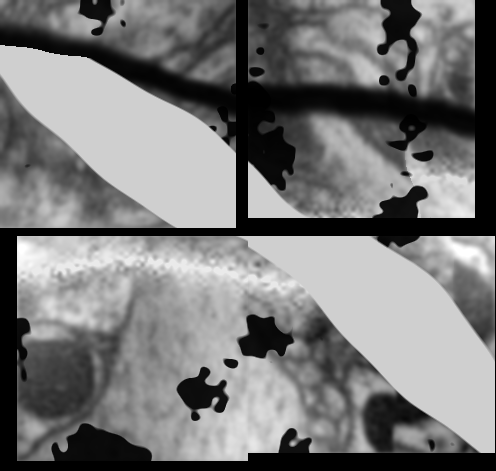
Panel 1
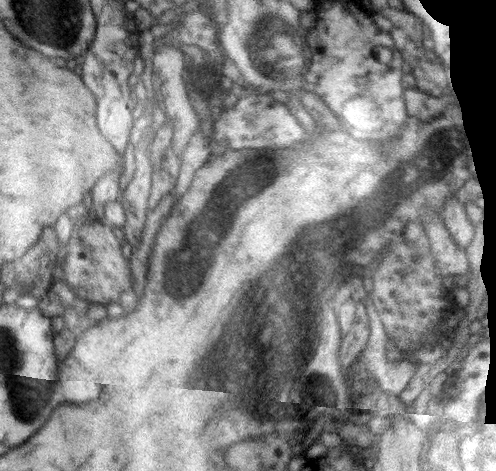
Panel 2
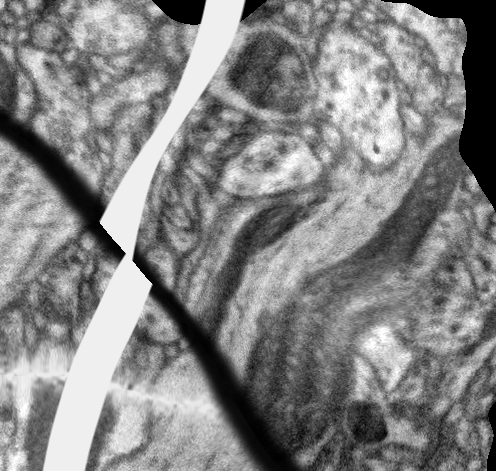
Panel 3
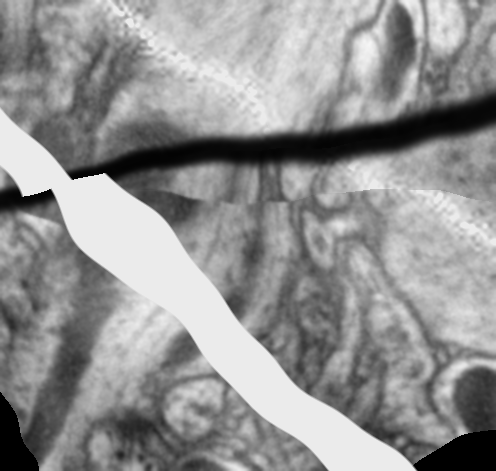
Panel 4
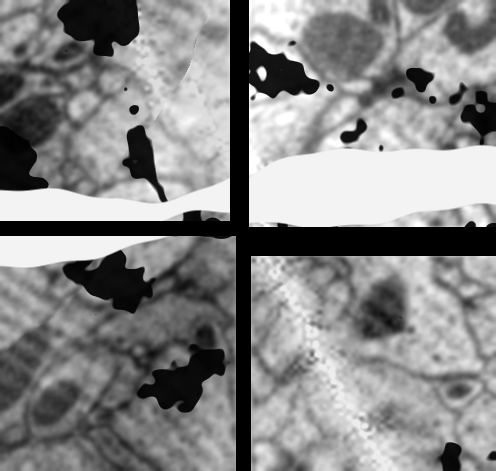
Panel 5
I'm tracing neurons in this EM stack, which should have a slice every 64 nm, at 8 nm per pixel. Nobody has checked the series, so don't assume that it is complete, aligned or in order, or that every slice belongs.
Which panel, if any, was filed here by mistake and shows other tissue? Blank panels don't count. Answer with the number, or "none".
5

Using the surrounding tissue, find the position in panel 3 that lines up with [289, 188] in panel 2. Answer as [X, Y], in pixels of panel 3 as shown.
[299, 238]

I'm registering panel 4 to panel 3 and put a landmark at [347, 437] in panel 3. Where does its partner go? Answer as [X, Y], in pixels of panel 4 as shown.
[78, 121]

